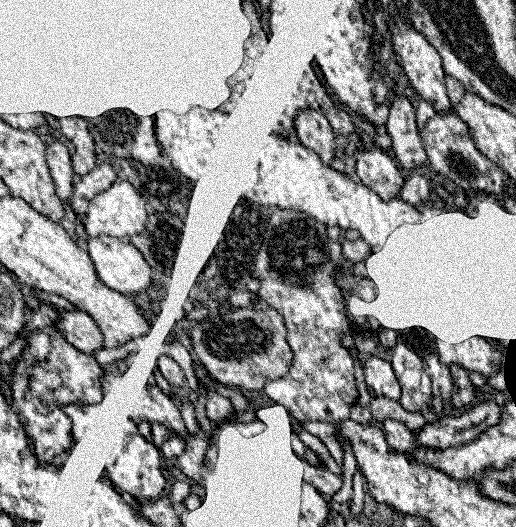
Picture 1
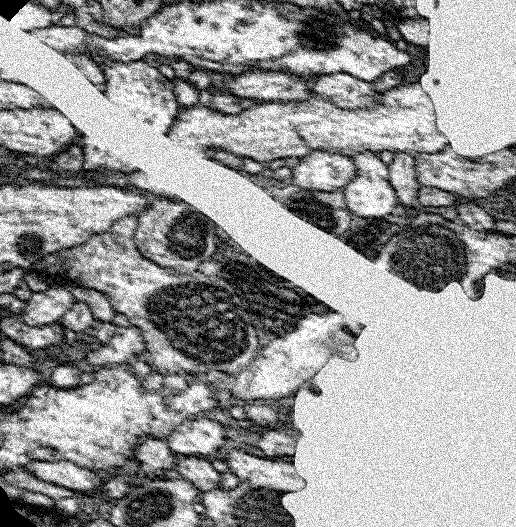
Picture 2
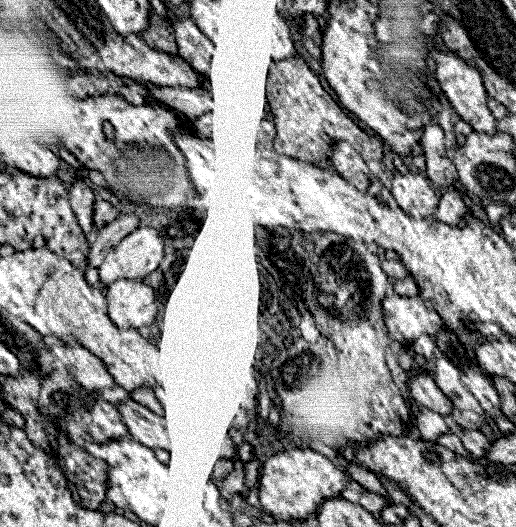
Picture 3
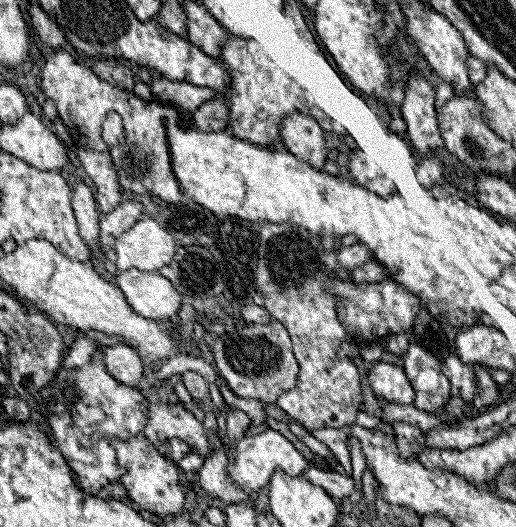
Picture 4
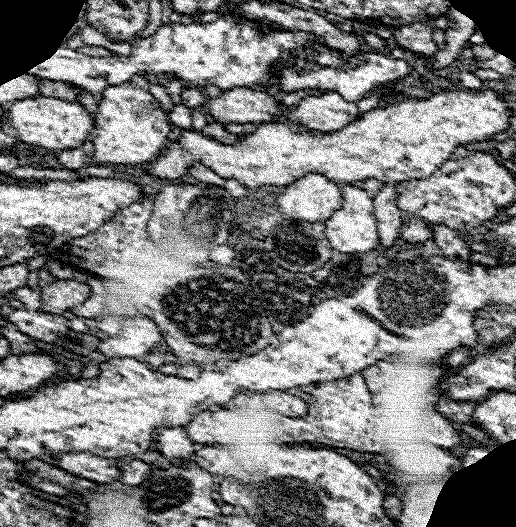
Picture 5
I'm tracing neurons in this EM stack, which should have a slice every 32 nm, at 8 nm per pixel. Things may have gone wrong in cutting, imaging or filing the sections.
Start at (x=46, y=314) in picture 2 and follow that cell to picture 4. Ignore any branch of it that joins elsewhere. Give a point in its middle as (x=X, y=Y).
(x=385, y=382)

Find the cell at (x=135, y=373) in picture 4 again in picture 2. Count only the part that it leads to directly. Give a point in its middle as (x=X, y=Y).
(x=345, y=91)

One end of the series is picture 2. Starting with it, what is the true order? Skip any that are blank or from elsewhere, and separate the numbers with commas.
2, 5, 3, 1, 4

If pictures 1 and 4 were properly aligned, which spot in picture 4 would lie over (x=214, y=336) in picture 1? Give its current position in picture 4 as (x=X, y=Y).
(x=235, y=351)

